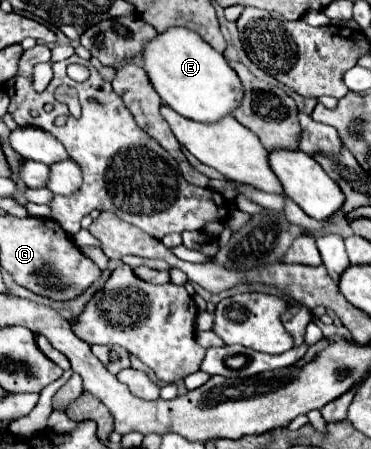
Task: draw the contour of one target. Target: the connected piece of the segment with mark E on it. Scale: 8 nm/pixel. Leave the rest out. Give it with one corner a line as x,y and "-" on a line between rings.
171,28
159,34
151,44
147,44
143,56
143,68
155,92
167,106
189,120
215,124
225,116
231,116
243,102
245,92
237,72
229,66
223,54
215,52
211,44
187,28

